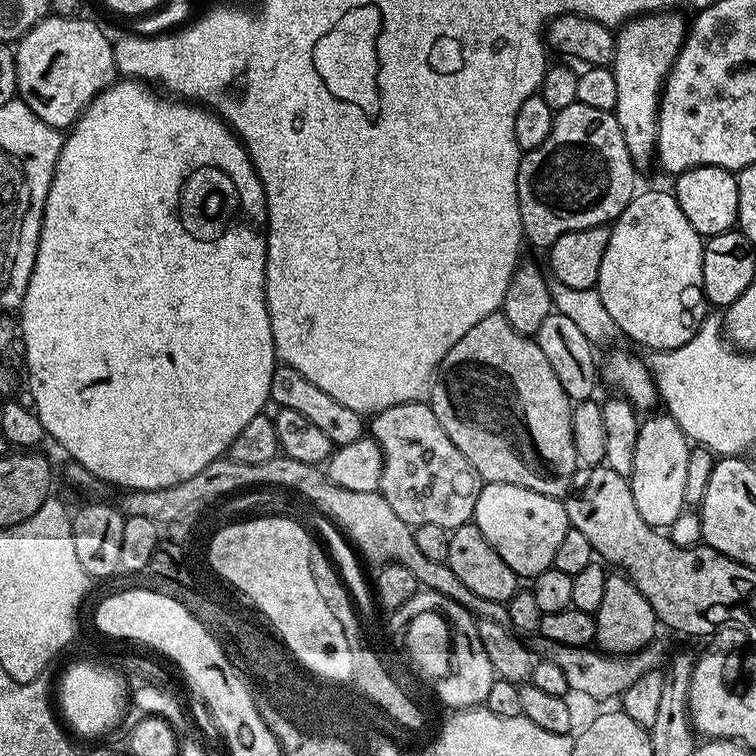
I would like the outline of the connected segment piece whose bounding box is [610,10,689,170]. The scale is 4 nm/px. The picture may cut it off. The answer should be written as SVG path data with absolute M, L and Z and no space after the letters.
M676 10L652 14L623 25L615 33L616 52L610 65L618 86L618 102L614 111L622 138L626 138L626 150L630 150L632 164L637 170L653 167L656 158L656 115L660 112L660 93L689 29L686 20L684 24L680 16L683 15Z

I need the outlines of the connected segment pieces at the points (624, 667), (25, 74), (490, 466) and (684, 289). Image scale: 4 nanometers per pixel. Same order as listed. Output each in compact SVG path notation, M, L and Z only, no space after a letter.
M543 638L537 639L537 641L536 648L540 651L539 655L545 660L554 662L556 666L562 666L562 674L566 674L569 693L575 694L577 692L578 695L589 696L592 700L612 700L615 696L616 699L623 697L624 692L630 690L630 686L634 686L634 682L638 682L638 678L642 678L647 672L657 671L666 660L666 651L664 652L660 642L647 644L642 650L630 652L626 656L614 656L611 652L597 650L592 646L586 648L562 646L558 642L550 642Z
M49 14L15 45L18 98L46 126L71 129L88 103L117 79L113 41L92 20Z
M502 314L482 318L482 322L478 322L478 326L470 326L470 330L466 330L466 334L462 334L462 338L458 338L458 342L454 342L454 346L446 354L446 358L442 358L442 362L437 366L436 374L432 378L430 403L434 410L434 418L438 418L438 422L442 422L442 430L446 430L446 434L450 434L450 442L454 442L454 446L458 446L458 450L462 450L462 454L466 454L470 466L474 466L481 481L489 484L513 484L529 488L538 494L557 498L567 497L568 489L572 486L572 479L578 467L574 450L574 430L572 429L573 401L568 399L566 390L562 390L562 382L558 382L558 374L554 374L550 362L546 362L546 354L542 354L535 339L518 334L518 330L514 330L514 326L510 326L510 322L506 322L506 318Z
M637 191L626 210L622 210L620 217L611 225L611 230L610 242L606 242L606 254L602 254L595 289L602 298L602 306L606 306L610 318L614 318L617 329L652 352L674 350L690 342L706 315L702 286L704 240L694 226L686 222L686 214L682 214L682 206L678 206L675 195L671 191Z

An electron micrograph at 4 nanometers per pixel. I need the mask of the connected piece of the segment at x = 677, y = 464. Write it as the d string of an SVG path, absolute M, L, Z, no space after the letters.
M667 414L645 419L638 430L638 447L634 449L632 493L638 514L651 528L666 530L685 511L686 466L690 462L690 441L684 431Z

